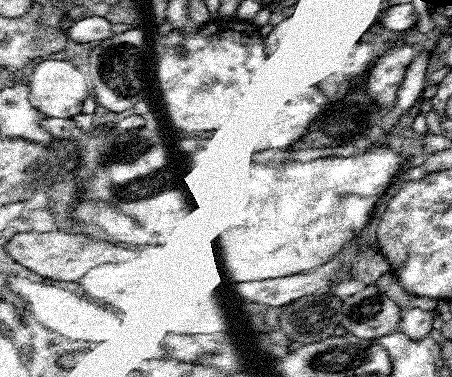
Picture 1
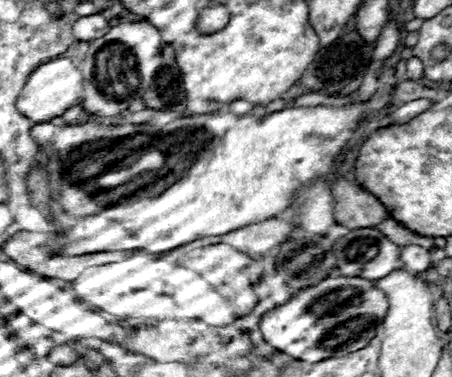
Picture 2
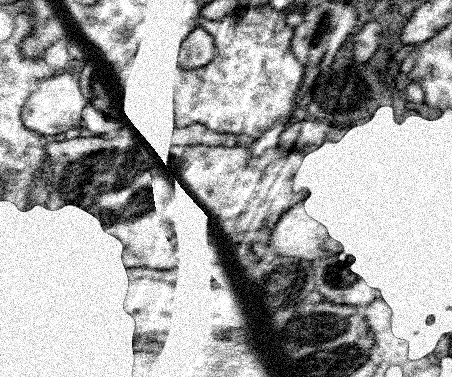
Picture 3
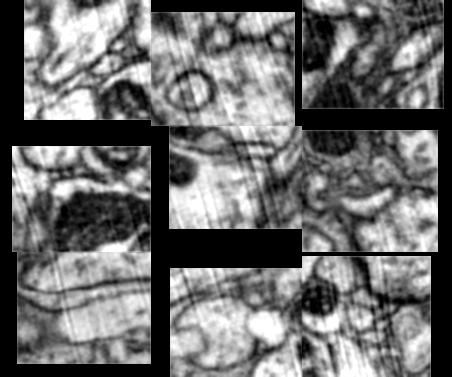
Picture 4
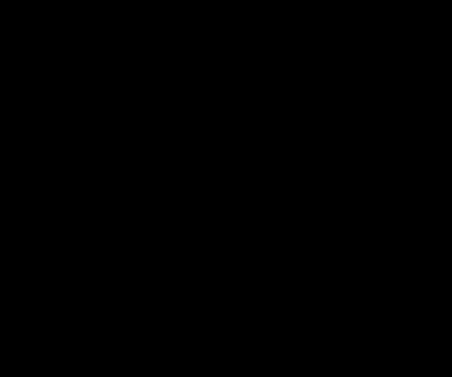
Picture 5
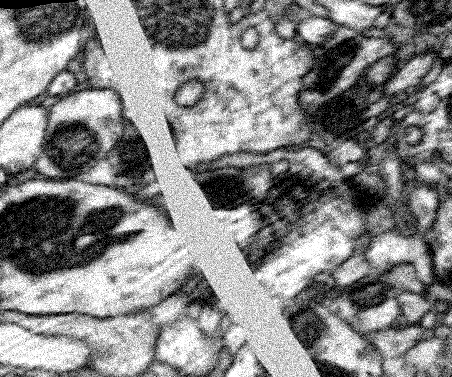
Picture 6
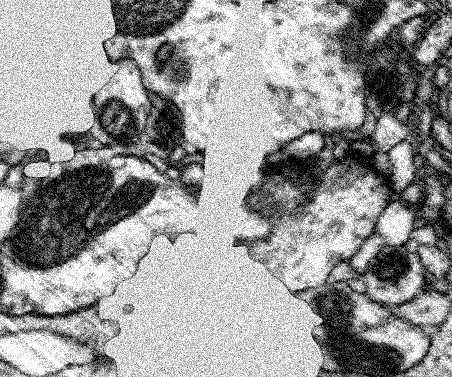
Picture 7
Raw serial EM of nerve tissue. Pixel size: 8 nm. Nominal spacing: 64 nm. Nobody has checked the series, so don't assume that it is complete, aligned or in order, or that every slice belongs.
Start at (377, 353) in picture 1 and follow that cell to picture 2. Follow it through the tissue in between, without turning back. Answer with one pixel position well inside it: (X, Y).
(334, 318)

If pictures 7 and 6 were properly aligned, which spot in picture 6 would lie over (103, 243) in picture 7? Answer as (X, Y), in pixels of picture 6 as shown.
(99, 263)

